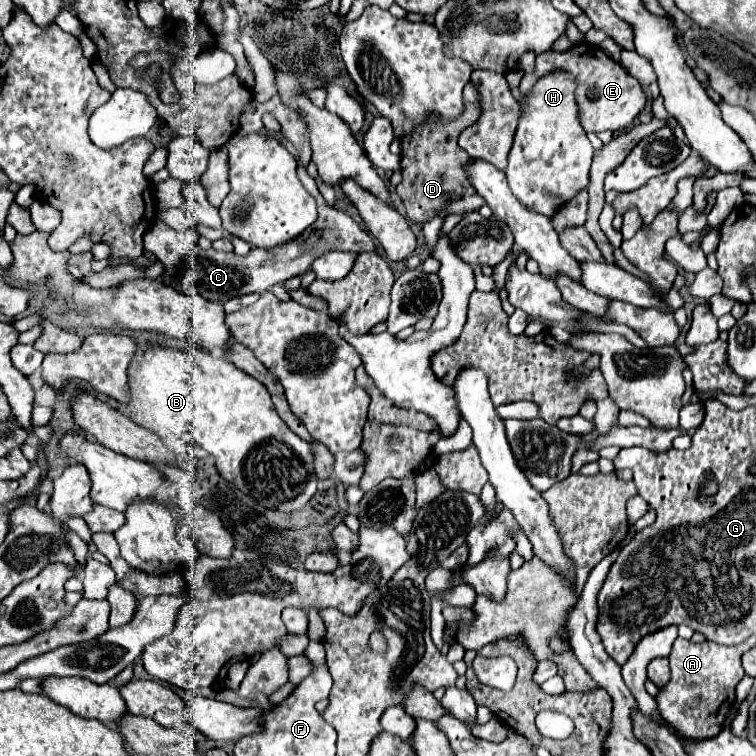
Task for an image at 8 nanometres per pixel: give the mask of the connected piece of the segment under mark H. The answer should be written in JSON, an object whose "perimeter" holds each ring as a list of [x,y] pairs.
{"perimeter":[[[554,70],[542,76],[520,104],[518,128],[508,154],[506,178],[514,196],[528,208],[552,216],[554,210],[568,202],[580,188],[588,186],[588,170],[592,164],[592,144],[580,124],[580,108],[574,96],[576,76]]]}

